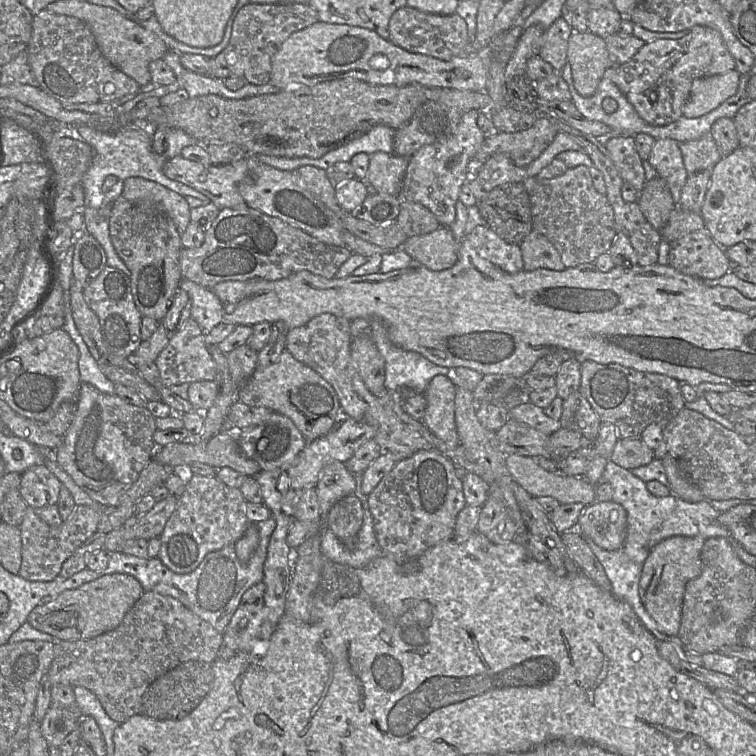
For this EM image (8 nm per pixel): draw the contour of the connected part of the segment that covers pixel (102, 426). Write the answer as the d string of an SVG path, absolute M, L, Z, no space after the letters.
M82 382L75 402L73 422L64 435L62 444L55 451L55 460L94 501L105 507L115 505L120 496L137 480L157 450L153 439L158 430L155 419L146 407L134 406L116 394L102 393Z

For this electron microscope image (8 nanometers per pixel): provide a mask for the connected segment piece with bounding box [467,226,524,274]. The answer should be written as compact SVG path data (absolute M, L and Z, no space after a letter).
M477 226L467 236L478 254L501 270L514 274L523 270L524 262L518 244L499 237L489 226Z

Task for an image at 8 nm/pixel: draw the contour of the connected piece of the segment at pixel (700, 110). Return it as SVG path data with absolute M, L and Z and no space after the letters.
M734 69L724 74L695 79L689 98L682 108L682 116L697 118L718 108L735 95L740 76L741 74Z

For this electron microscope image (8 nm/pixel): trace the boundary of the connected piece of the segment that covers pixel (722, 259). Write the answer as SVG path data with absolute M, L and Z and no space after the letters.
M707 228L671 242L668 260L682 274L710 280L729 273L733 265L726 249L714 241Z

